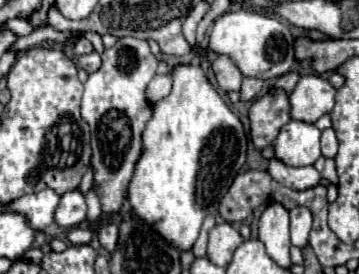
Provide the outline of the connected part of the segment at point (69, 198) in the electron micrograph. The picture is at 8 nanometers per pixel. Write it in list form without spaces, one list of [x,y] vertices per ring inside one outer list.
[[[72,189],[62,195],[54,221],[60,227],[76,227],[86,221],[86,199],[80,189]]]

